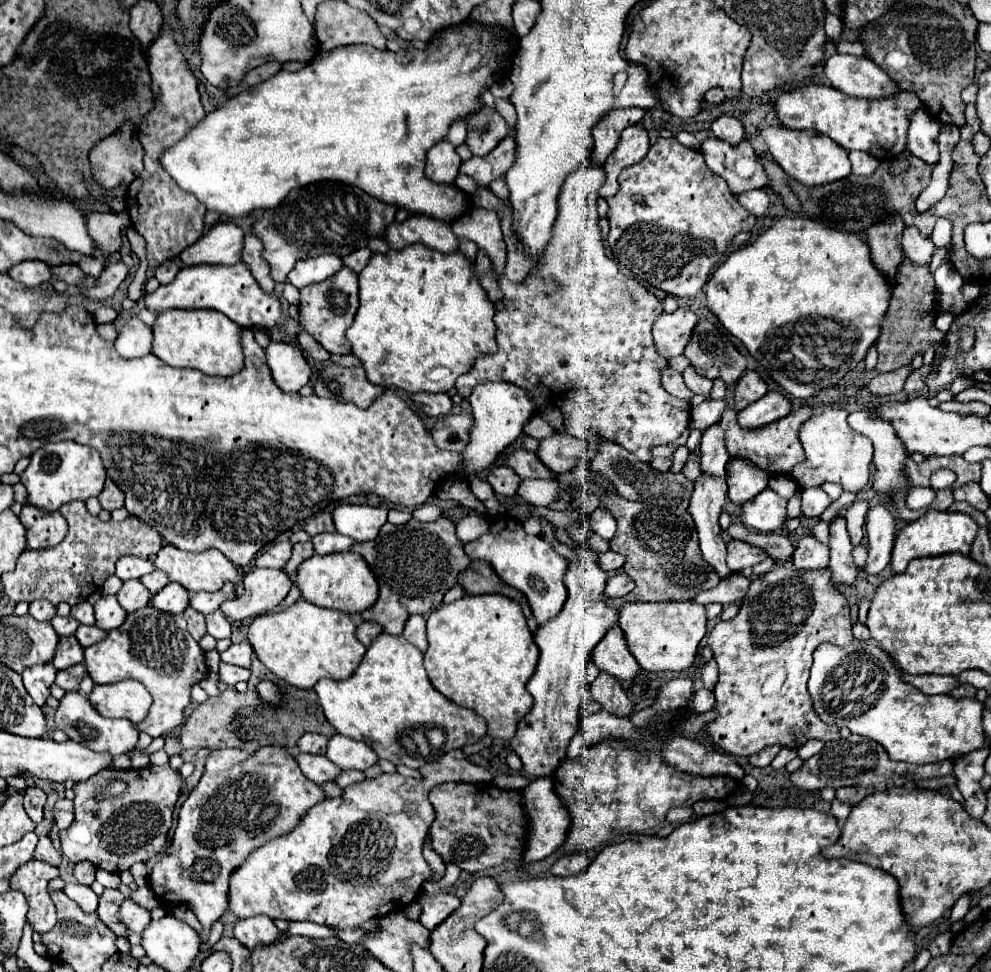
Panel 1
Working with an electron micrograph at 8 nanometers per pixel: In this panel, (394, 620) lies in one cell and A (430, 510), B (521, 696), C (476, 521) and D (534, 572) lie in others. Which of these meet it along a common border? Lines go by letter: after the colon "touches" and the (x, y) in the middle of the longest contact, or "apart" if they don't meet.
A: touches (426, 521)
B: touches (434, 609)
C: touches (457, 536)
D: touches (466, 553)

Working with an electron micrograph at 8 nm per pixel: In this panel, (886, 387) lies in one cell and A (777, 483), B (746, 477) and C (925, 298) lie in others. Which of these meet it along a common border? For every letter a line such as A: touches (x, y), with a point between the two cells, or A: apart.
A: apart
B: apart
C: touches (896, 369)

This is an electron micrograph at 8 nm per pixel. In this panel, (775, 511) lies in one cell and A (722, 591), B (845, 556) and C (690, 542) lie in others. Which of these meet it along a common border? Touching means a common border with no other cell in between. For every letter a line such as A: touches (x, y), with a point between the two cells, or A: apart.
A: apart
B: apart
C: apart

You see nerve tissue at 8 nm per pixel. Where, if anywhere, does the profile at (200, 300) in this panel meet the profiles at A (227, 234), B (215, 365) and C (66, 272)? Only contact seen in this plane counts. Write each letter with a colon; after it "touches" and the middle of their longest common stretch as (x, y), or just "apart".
A: touches (213, 264)
B: touches (204, 308)
C: apart

